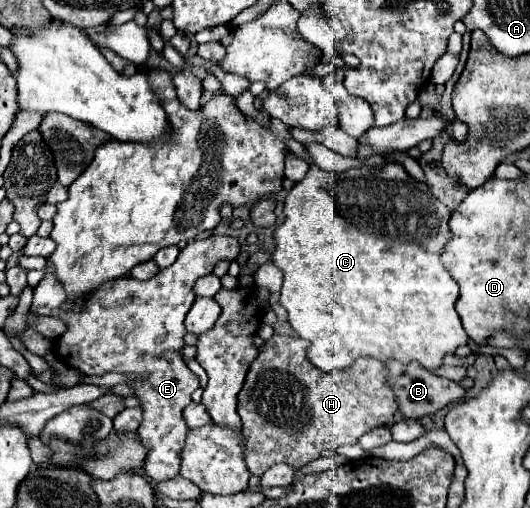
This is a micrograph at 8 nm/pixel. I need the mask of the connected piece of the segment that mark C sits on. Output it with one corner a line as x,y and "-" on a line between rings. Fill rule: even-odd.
311,164
307,176
301,182
297,182
293,186
293,190
287,194
285,222
275,230
275,250
273,250
271,262
283,272
283,290
281,290
279,305
281,304
280,306
285,308
283,317
279,316
274,327
277,334
295,336
293,332
295,330
303,340
307,340
307,348
309,347
307,356
313,362
313,366
321,368
323,374
335,372
335,370
345,370
361,356
379,358
379,362
389,362
389,360
419,362
423,368
441,366
445,354
453,354
459,346
467,344
467,340
469,340
467,332
461,326
459,314
455,312
455,300
457,300
457,294
459,294
459,286
451,280
449,272
441,264
441,252
443,252
445,244
451,240
449,218
451,218
451,210
447,206
443,206
423,182
413,180
403,170
401,164
385,164
381,168
371,168
371,170
369,168
357,168
357,170
337,172
337,174
331,174
331,172
321,170
321,168

